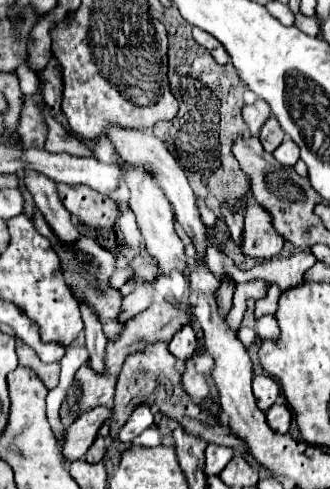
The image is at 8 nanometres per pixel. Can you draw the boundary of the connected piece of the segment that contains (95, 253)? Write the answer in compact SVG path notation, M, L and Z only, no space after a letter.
M37 209L35 211L35 219L33 219L37 231L45 237L49 237L53 241L53 247L59 251L59 257L63 261L63 273L65 273L65 281L69 285L69 289L73 287L73 281L81 281L81 293L85 293L85 299L89 301L89 305L93 305L95 313L99 315L99 321L105 329L105 335L107 339L113 339L121 333L121 329L125 325L121 325L117 321L117 313L119 313L119 307L121 307L121 297L117 291L109 289L107 283L109 283L109 277L113 273L113 261L115 261L115 255L105 251L101 245L97 245L95 239L91 237L83 237L79 243L77 243L77 253L73 253L73 257L69 257L69 253L65 253L65 249L61 249L61 245L57 245L57 237L53 237L53 231L49 229L49 225L45 225L45 219L41 217L41 211Z

